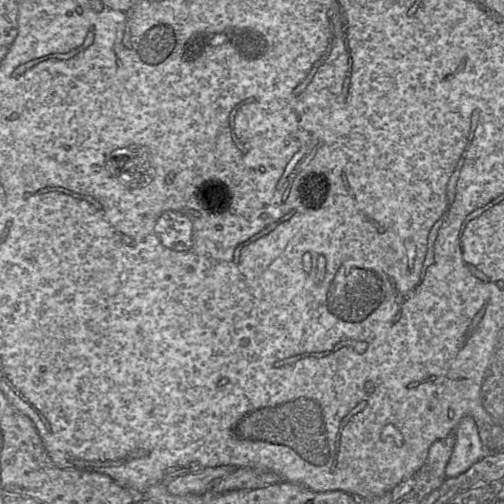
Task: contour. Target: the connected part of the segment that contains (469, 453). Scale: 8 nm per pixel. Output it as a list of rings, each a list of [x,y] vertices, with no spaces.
[[[471,416],[464,417],[453,433],[455,445],[445,469],[447,478],[464,473],[487,454],[475,420]]]

